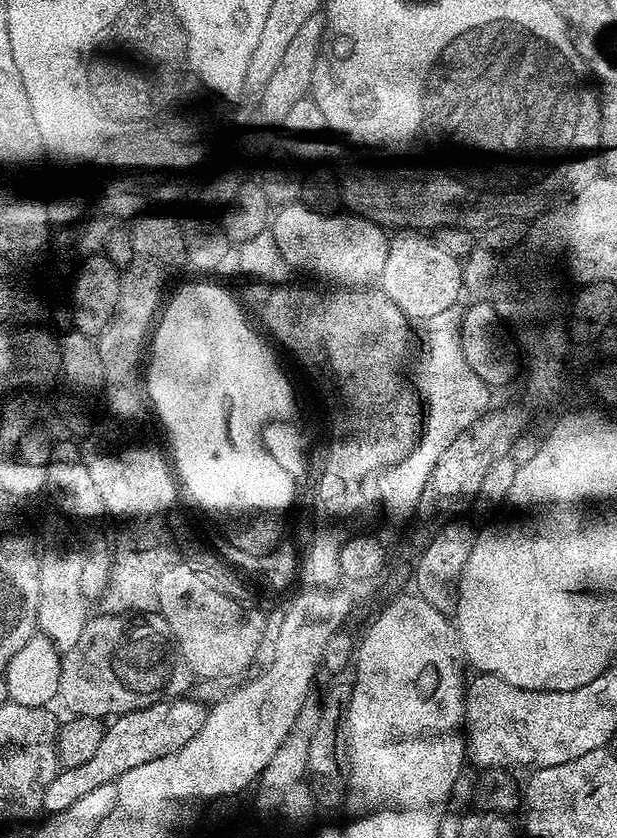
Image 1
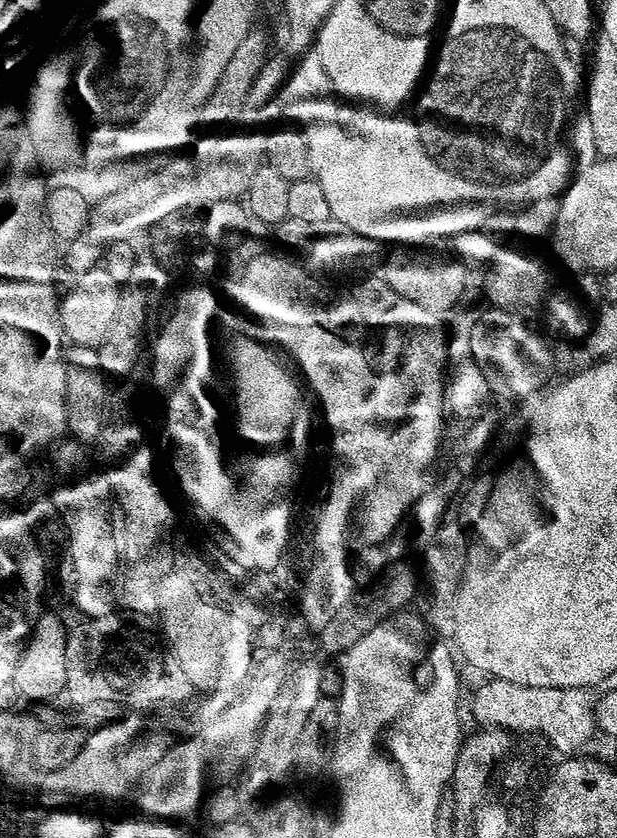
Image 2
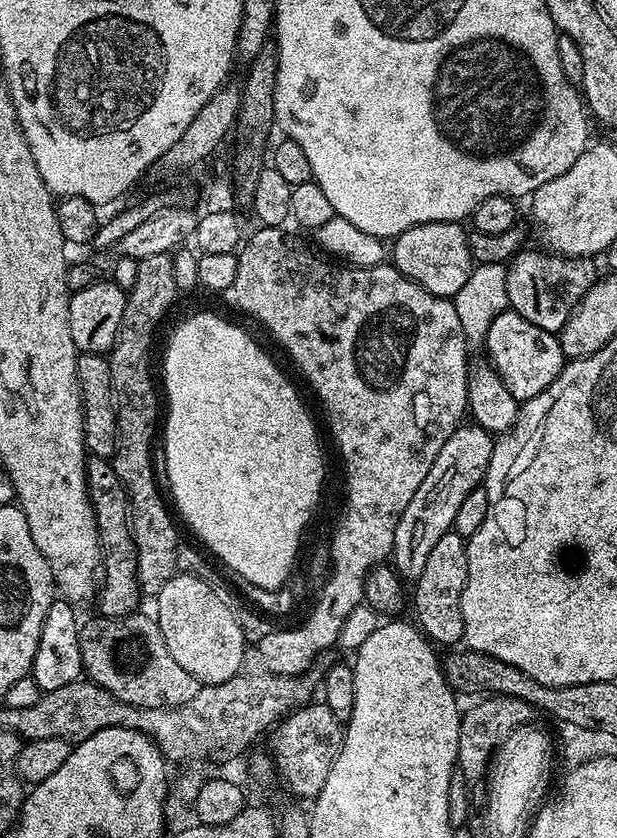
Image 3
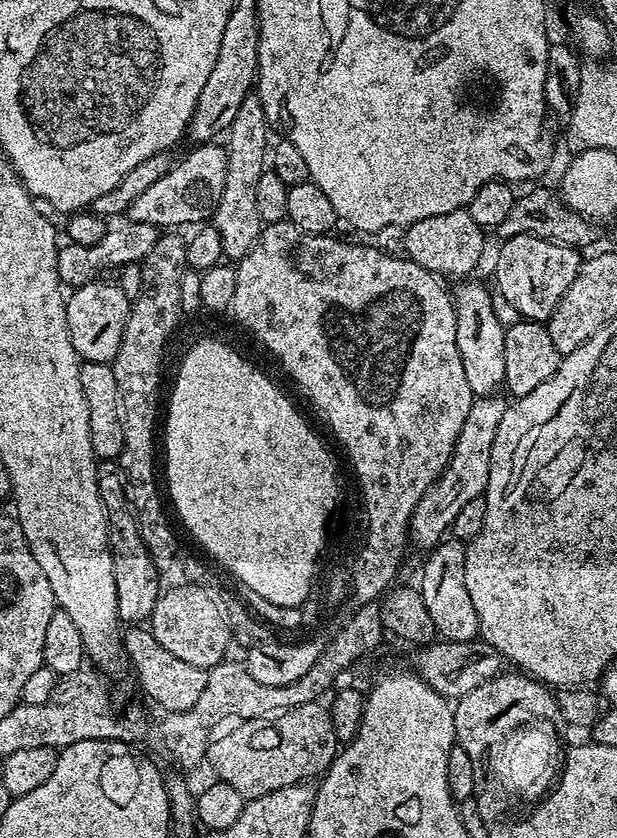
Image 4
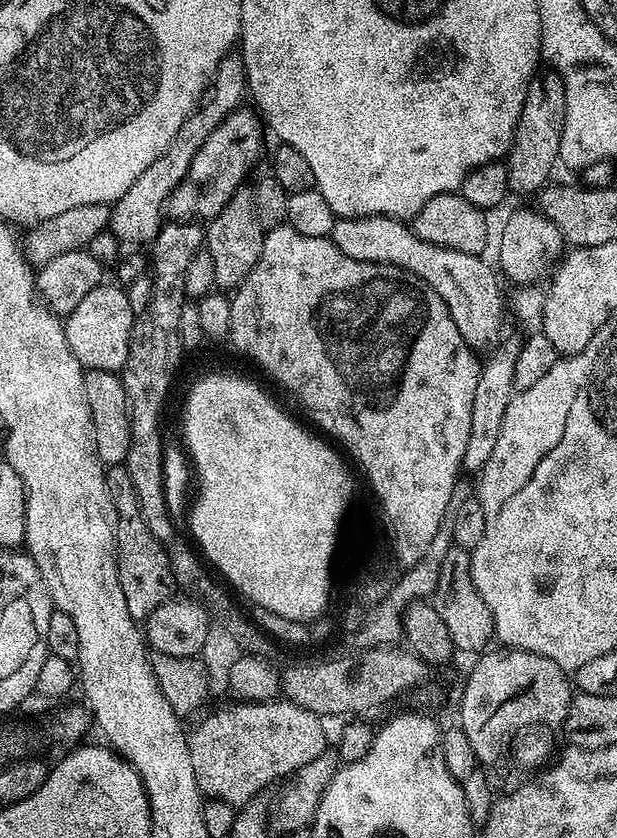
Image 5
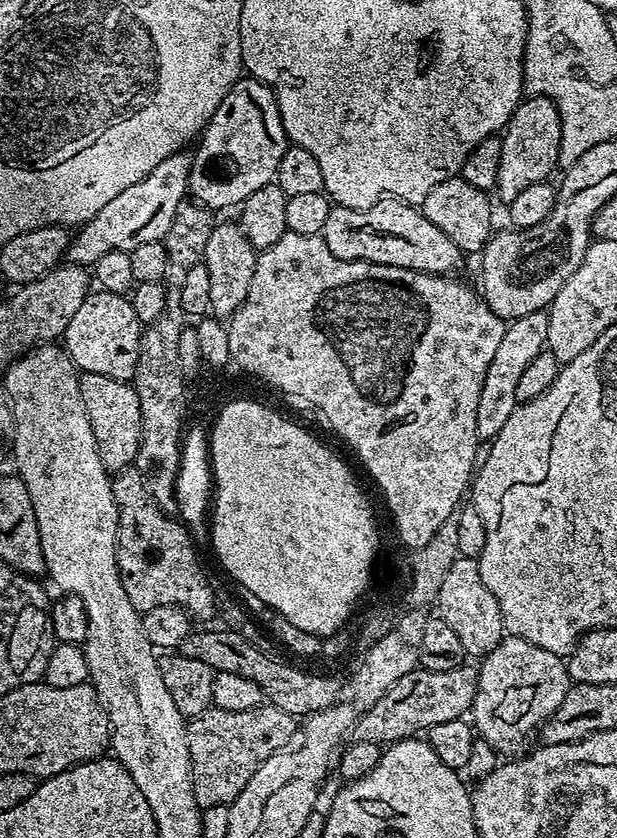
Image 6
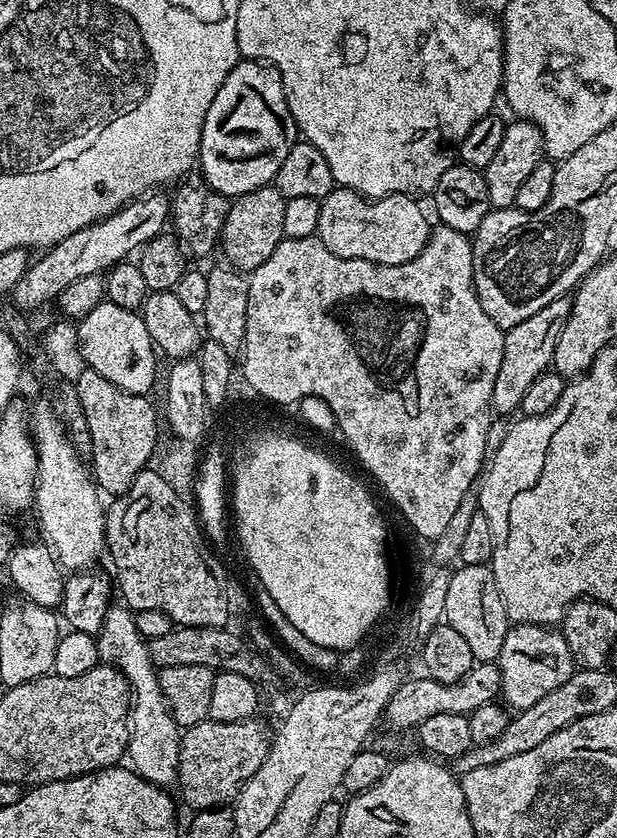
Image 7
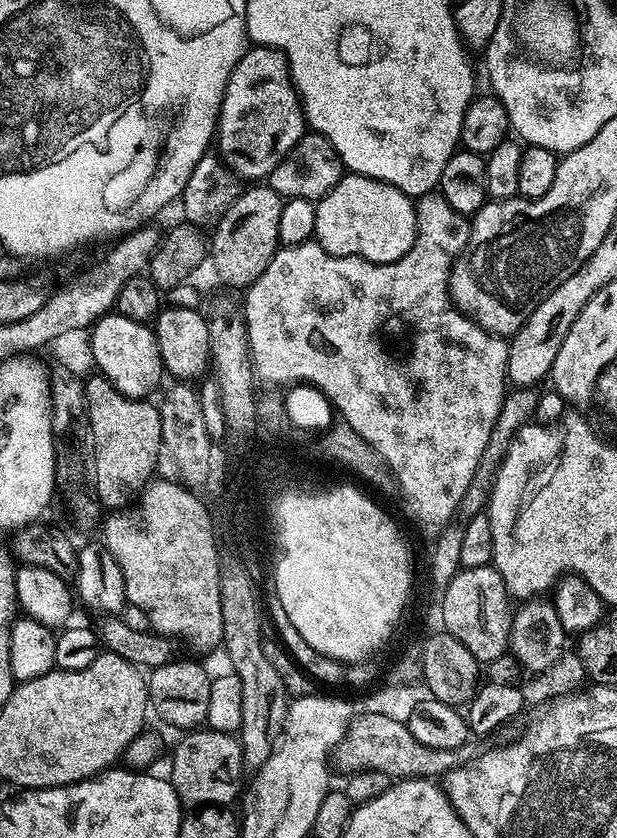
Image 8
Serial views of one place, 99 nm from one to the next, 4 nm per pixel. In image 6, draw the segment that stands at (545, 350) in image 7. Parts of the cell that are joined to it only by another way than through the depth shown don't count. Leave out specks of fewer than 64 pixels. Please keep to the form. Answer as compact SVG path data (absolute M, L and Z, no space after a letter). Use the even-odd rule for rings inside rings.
M541 310L534 314L526 314L522 318L511 321L505 327L502 334L502 343L498 346L494 358L490 362L490 370L486 370L486 382L482 382L482 398L478 398L478 434L481 441L491 442L495 436L502 430L509 419L510 414L514 413L517 407L516 391L518 390L518 381L521 380L522 373L525 372L526 366L538 358L538 354L545 351L548 343L548 313Z

